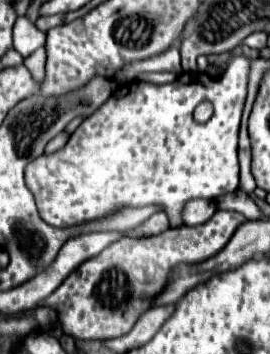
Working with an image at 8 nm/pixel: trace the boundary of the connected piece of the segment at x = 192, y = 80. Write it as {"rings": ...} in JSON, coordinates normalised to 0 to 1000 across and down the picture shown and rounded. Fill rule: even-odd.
{"rings":[[[870,161],[826,218],[767,223],[759,206],[678,206],[626,240],[574,240],[544,229],[493,229],[448,240],[389,297],[330,325],[248,410],[189,438],[152,438],[100,466],[93,517],[137,568],[144,607],[167,630],[207,644],[259,644],[285,630],[389,613],[456,585],[611,585],[641,641],[670,636],[670,590],[707,562],[804,562],[885,528],[878,460],[878,370],[915,274],[922,167]],[[744,285],[781,285],[796,319],[767,347],[722,347],[715,308]]]}

